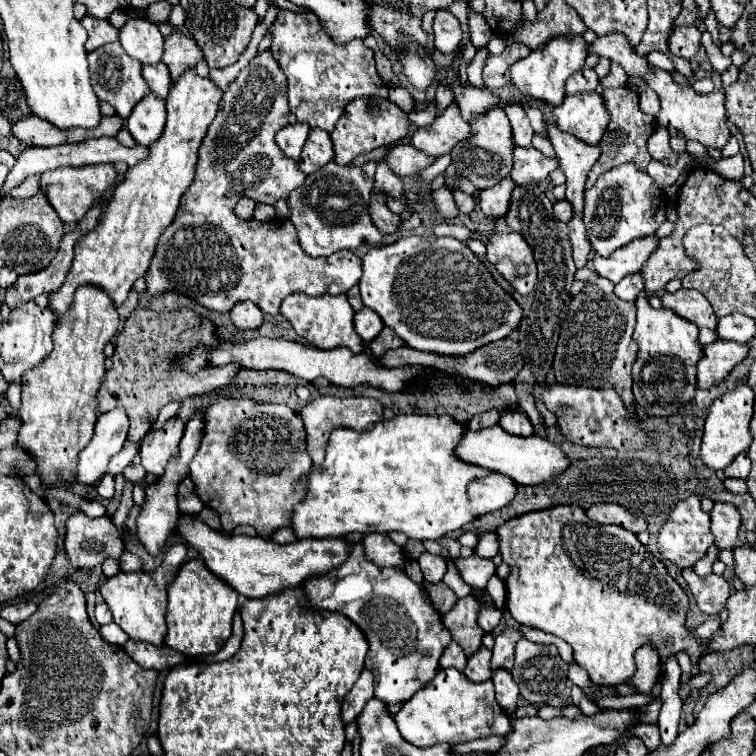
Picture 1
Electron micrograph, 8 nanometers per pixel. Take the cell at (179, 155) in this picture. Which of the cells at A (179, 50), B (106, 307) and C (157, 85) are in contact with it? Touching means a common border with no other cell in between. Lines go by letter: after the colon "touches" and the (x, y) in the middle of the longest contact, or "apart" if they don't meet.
A: touches (181, 73)
B: touches (88, 284)
C: touches (168, 91)

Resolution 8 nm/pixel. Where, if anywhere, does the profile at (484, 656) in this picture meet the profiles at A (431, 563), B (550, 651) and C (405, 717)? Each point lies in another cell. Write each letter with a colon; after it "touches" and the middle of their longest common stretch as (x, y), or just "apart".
A: apart
B: apart
C: touches (472, 680)

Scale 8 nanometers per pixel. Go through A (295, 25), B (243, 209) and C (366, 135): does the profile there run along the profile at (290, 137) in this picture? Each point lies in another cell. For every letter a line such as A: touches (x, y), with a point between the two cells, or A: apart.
A: touches (305, 123)
B: apart
C: apart

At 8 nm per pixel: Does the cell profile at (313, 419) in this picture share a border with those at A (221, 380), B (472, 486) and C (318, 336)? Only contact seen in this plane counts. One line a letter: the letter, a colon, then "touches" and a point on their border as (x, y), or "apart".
A: apart
B: touches (344, 427)
C: apart

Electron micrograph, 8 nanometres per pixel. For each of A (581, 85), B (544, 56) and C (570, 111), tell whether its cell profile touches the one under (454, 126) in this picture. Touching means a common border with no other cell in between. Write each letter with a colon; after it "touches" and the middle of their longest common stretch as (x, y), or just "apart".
A: apart
B: apart
C: apart

